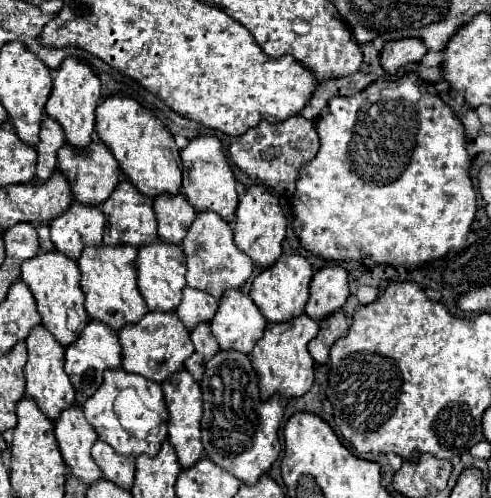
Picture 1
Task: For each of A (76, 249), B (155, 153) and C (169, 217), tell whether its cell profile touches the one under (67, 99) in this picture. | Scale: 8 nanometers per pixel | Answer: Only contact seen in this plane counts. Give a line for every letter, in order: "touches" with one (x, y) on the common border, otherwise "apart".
A: apart
B: touches (95, 118)
C: apart

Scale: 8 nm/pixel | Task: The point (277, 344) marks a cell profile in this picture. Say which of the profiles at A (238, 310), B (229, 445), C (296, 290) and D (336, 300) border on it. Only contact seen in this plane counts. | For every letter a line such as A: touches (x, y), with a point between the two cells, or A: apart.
A: touches (258, 340)
B: touches (258, 387)
C: touches (286, 321)
D: touches (311, 318)

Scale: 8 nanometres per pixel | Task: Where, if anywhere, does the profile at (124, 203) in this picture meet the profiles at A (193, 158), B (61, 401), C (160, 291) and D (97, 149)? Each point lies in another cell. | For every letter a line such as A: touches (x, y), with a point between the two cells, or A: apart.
A: apart
B: apart
C: touches (147, 244)
D: touches (112, 192)

